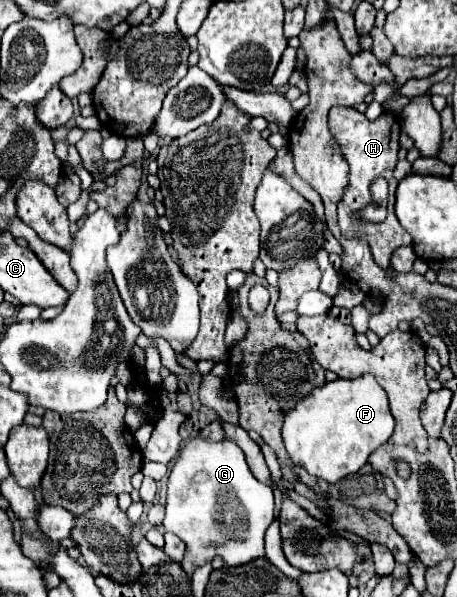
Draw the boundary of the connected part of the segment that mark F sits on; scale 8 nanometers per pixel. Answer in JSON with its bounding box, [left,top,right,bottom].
[283,373,393,483]

